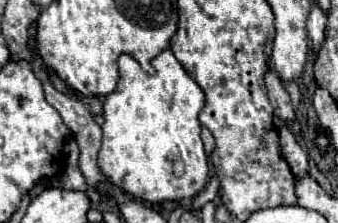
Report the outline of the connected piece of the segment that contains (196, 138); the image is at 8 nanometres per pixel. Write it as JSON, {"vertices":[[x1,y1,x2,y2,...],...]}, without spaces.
{"vertices":[[171,50,153,58,153,74,145,72,141,64,129,56,119,56,119,84,103,102,103,144,99,150,99,168,115,186,123,188,131,196,137,196,149,204,161,202,185,202,199,194,207,184,207,156,201,142,199,112,205,104,205,94,199,84,183,70,181,62]]}

